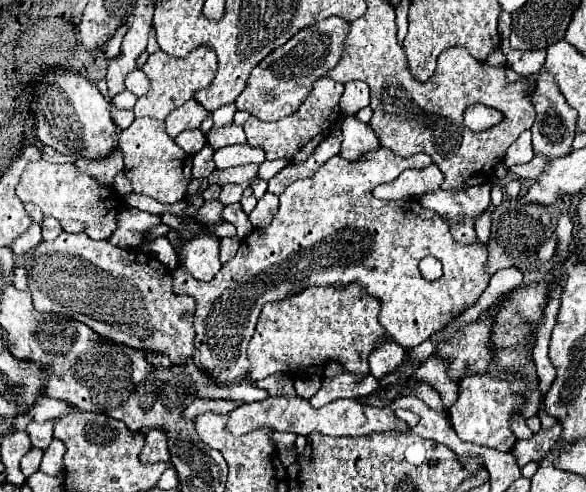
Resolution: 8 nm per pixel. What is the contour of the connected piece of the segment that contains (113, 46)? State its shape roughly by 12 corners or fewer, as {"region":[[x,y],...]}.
{"region":[[120,27],[106,45],[106,55],[120,51],[126,27]]}

